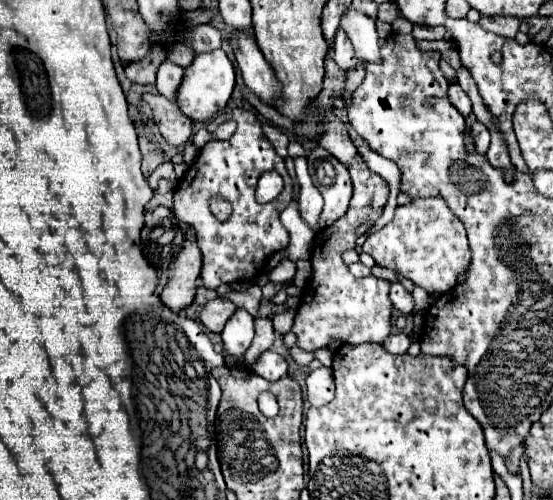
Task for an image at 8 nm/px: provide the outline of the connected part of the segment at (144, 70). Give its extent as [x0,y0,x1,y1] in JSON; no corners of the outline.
[126,46,166,84]

